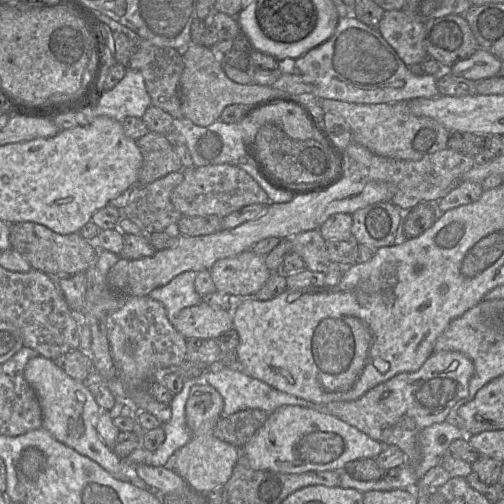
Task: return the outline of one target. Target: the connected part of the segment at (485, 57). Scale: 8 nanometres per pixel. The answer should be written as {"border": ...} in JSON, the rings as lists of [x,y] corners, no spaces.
{"border":[[[479,48],[470,58],[454,64],[450,72],[458,77],[478,81],[497,76],[503,63],[491,53]]]}

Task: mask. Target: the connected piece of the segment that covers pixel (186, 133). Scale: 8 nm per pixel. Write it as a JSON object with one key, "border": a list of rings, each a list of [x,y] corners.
{"border":[[[220,120],[209,126],[198,126],[189,121],[178,121],[178,130],[183,135],[185,145],[191,154],[195,167],[208,165],[231,164],[245,171],[250,175],[266,192],[270,203],[288,203],[292,196],[272,186],[257,171],[247,156],[239,123],[224,123]]]}

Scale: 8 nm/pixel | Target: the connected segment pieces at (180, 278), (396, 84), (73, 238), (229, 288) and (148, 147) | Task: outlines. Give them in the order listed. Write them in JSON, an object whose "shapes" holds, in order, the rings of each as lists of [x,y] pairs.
{"shapes":[[[[193,271],[183,272],[165,286],[156,288],[147,295],[164,306],[172,325],[182,309],[196,306],[201,302],[201,296],[194,287],[196,275],[197,273]]],[[[354,15],[340,19],[335,33],[320,46],[295,60],[278,61],[282,73],[297,73],[313,84],[313,94],[322,99],[333,99],[355,104],[384,104],[409,101],[415,98],[432,98],[439,95],[438,75],[416,75],[402,61],[396,51],[383,38],[377,28],[371,28]]],[[[34,222],[10,224],[9,241],[11,249],[22,255],[33,270],[42,271],[54,278],[85,273],[96,262],[97,248],[79,233],[58,234]]],[[[253,251],[220,259],[209,271],[216,291],[242,297],[251,297],[257,293],[271,275],[265,256]]],[[[148,132],[136,143],[142,155],[138,186],[148,185],[172,172],[183,170],[179,156],[165,135]]]]}

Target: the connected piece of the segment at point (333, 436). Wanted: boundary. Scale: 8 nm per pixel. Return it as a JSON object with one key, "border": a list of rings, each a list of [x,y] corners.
{"border":[[[285,405],[269,413],[266,421],[241,448],[253,470],[285,474],[342,471],[348,462],[375,458],[384,445],[328,413],[298,405]]]}

